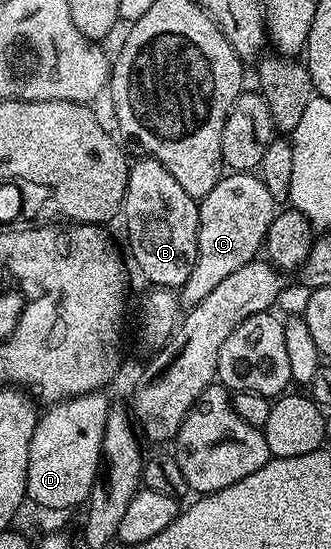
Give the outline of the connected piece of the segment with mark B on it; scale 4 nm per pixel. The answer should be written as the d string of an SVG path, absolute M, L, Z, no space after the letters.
M141 156L141 161L133 160L128 171L128 186L124 196L122 218L128 228L128 245L132 248L132 257L140 268L140 273L152 287L164 290L179 290L180 286L190 279L190 271L194 271L194 263L198 259L198 215L200 206L197 198L186 195L186 190L152 157Z

